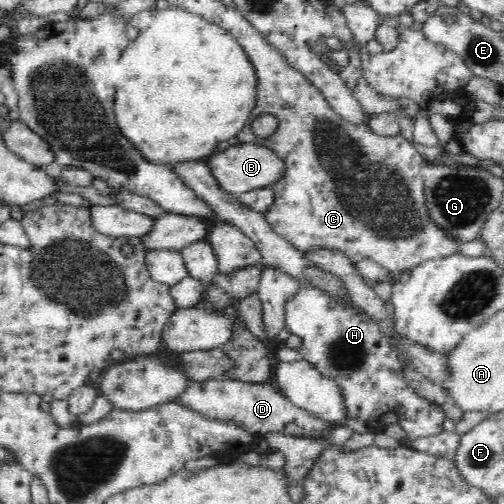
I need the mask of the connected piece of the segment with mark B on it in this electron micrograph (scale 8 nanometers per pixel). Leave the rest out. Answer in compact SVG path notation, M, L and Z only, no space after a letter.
M240 143L214 154L206 160L218 184L232 194L268 188L284 178L286 163L272 149L256 143Z

